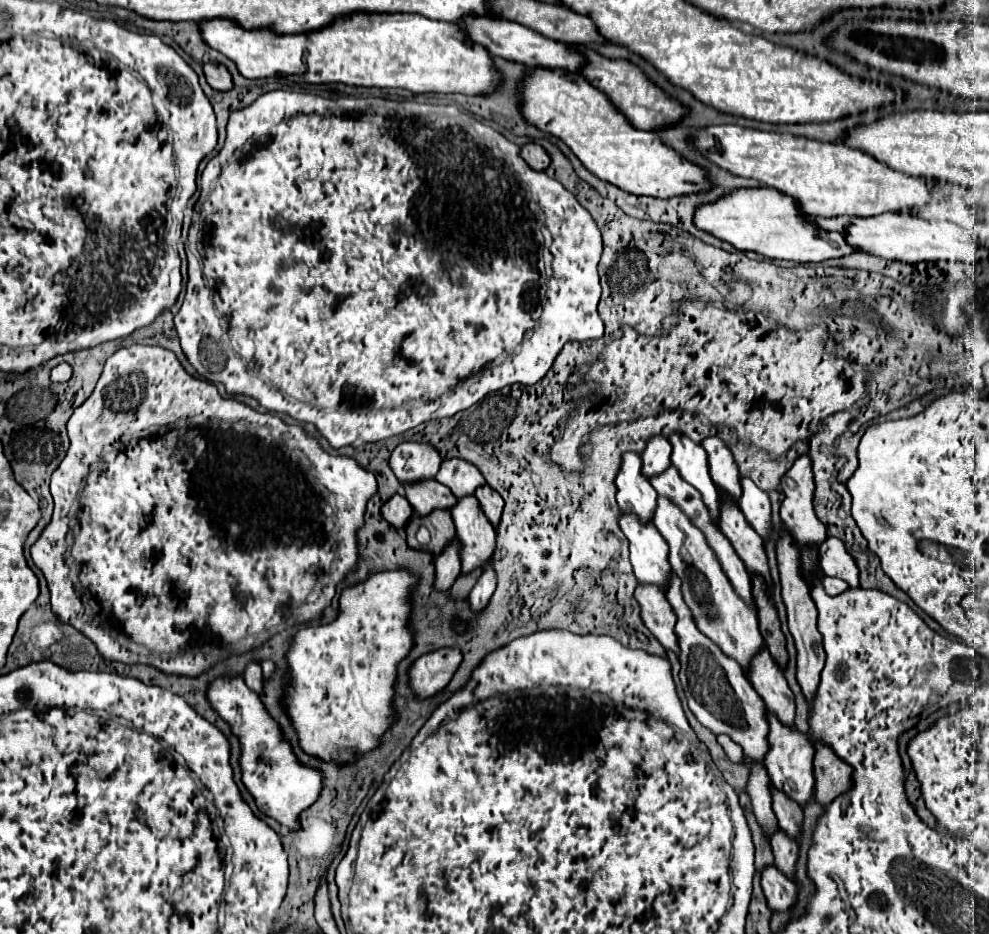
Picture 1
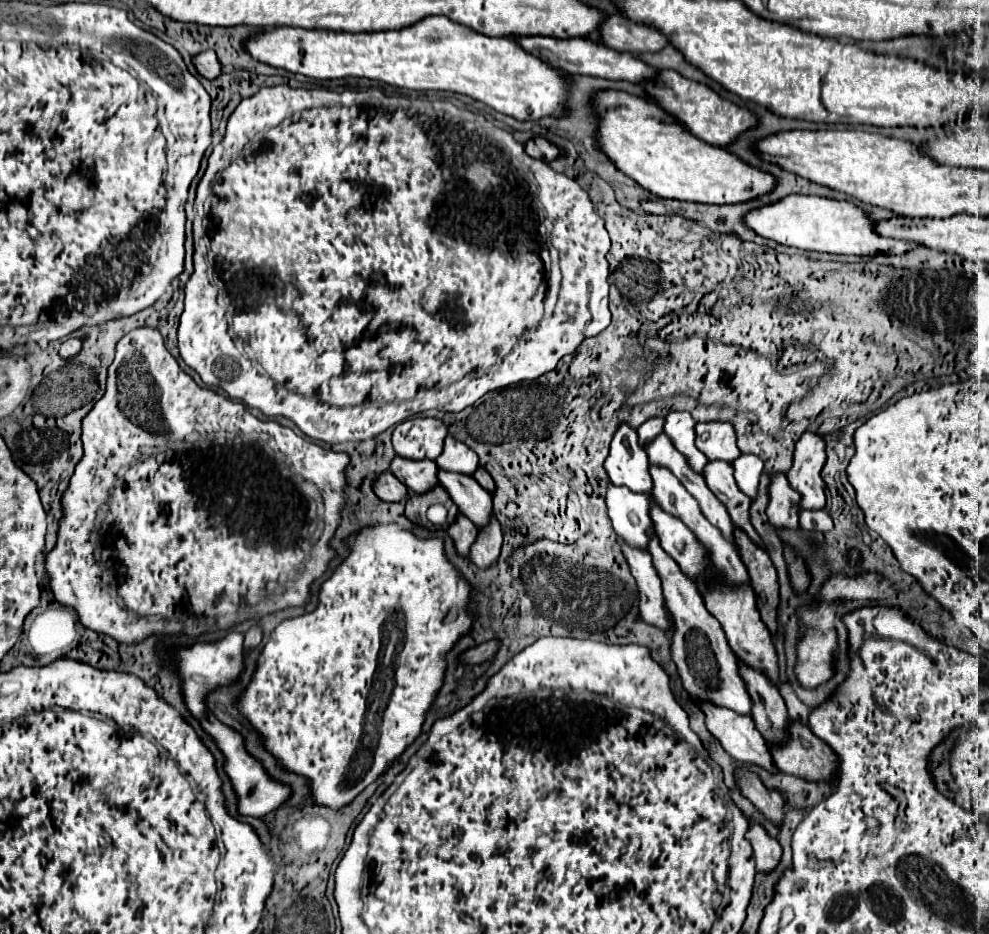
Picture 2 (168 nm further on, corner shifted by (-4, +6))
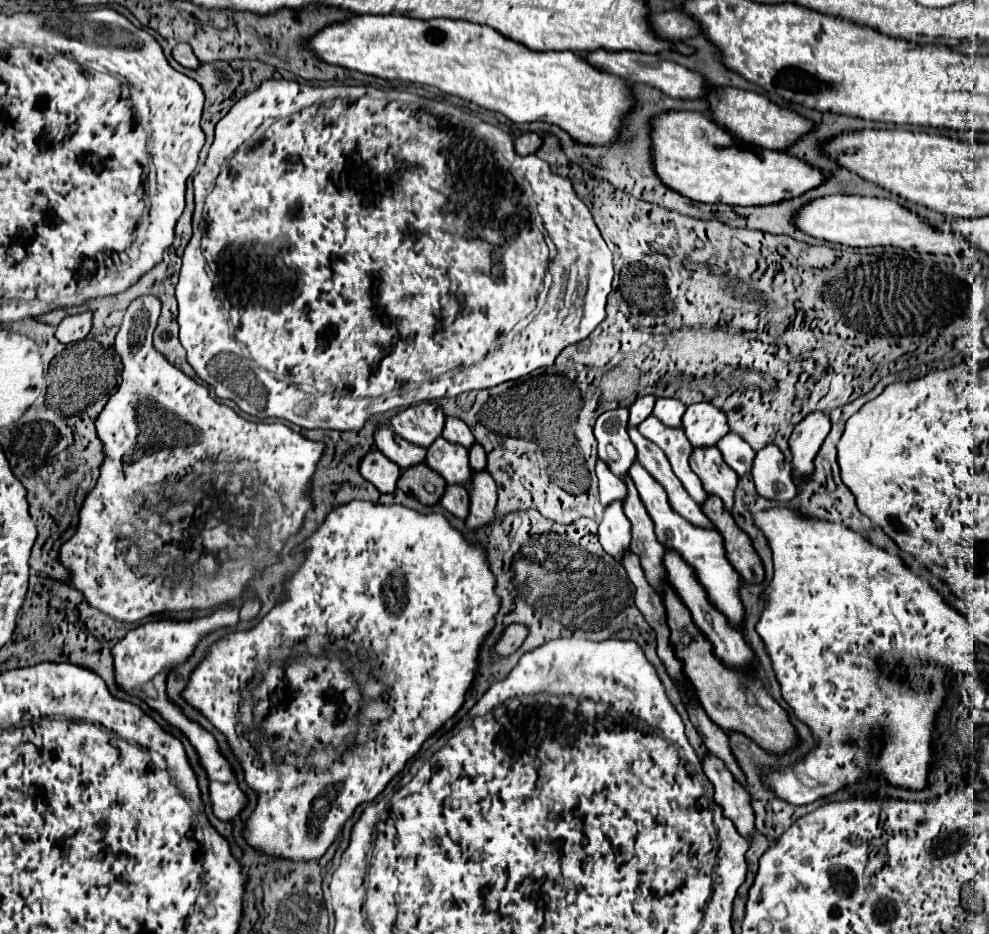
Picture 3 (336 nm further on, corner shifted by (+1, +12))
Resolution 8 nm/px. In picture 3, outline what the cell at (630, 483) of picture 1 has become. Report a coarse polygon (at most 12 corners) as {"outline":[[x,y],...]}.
{"outline":[[628,409],[598,417],[598,457],[624,479],[636,461]]}

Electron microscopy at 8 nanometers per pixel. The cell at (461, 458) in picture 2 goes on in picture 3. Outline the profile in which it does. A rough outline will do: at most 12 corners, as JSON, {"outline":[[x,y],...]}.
{"outline":[[448,417],[442,437],[450,443],[472,447],[474,437],[468,425]]}

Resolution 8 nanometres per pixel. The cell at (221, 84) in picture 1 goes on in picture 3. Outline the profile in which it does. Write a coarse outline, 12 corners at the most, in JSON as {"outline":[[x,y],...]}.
{"outline":[[178,43],[172,55],[180,65],[198,69],[196,59],[188,43]]}

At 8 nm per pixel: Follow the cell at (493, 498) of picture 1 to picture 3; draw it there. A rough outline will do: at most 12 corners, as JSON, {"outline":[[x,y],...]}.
{"outline":[[482,445],[470,447],[470,469],[486,469],[486,453]]}

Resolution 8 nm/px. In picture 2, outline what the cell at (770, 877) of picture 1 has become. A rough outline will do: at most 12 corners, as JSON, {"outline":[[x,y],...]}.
{"outline":[[749,819],[745,837],[753,845],[757,871],[773,871],[781,845]]}

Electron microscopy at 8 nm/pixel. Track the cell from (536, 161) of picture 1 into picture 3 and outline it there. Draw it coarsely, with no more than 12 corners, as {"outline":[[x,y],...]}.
{"outline":[[522,133],[514,141],[516,153],[530,155],[540,147],[536,133]]}

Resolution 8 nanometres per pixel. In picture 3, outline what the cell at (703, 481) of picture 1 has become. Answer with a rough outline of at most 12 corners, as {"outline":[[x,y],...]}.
{"outline":[[656,399],[654,415],[668,427],[682,427],[686,405]]}

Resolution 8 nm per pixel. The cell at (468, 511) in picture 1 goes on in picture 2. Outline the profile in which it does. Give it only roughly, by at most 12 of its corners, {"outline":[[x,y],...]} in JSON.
{"outline":[[439,469],[441,487],[479,529],[493,515],[491,493],[473,477]]}

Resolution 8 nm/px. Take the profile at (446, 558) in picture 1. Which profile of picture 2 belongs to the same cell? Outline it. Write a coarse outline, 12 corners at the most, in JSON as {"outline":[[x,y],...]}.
{"outline":[[463,513],[449,525],[461,555],[469,553],[479,529]]}

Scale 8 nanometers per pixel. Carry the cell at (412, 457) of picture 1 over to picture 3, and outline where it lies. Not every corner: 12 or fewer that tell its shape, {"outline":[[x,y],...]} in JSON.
{"outline":[[436,403],[402,409],[390,423],[404,441],[428,449],[444,429]]}

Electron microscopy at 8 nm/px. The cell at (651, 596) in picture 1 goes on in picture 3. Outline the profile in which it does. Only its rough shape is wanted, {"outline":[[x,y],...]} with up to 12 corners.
{"outline":[[620,501],[604,509],[598,535],[616,561],[630,551],[630,521]]}

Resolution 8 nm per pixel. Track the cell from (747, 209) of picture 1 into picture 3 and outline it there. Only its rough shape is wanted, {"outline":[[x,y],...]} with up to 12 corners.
{"outline":[[828,195],[804,203],[796,229],[848,247],[962,253],[892,199]]}

